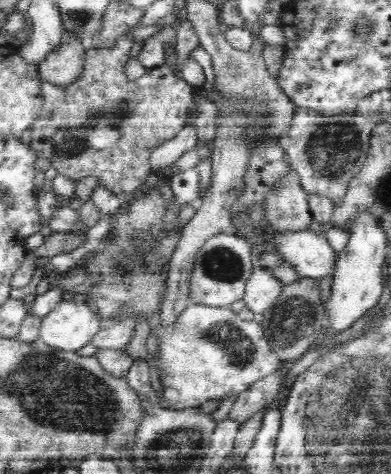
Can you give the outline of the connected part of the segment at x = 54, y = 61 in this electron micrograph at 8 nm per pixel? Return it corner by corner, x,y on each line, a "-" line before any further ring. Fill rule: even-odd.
63,29
60,41
37,66
43,80
56,87
67,87
80,76
85,65
86,51
80,35
69,34
69,31

